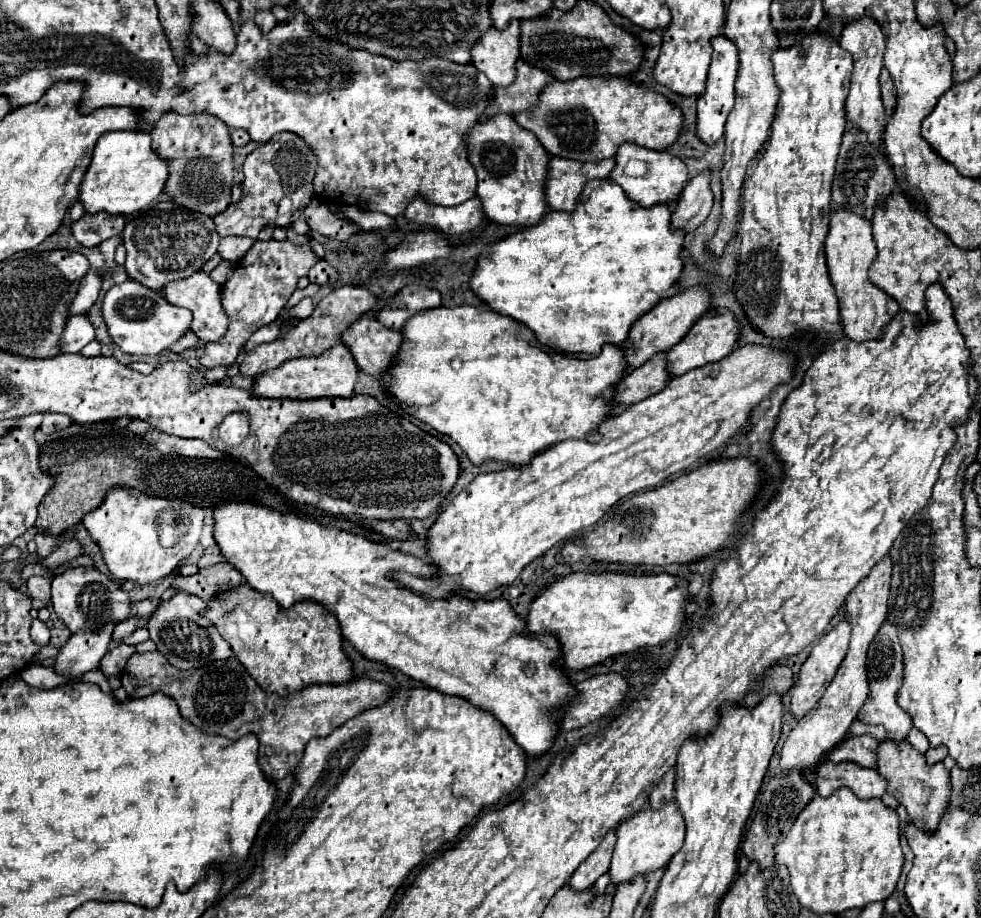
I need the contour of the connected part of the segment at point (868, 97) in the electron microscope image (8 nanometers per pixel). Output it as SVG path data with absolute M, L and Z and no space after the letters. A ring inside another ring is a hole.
M861 16L845 24L839 44L847 52L851 52L855 60L855 70L851 76L851 90L849 90L847 104L845 104L847 120L853 126L859 126L861 130L865 130L869 134L869 140L873 140L873 144L879 146L881 132L885 130L885 112L883 112L881 90L879 90L879 72L883 68L883 54L885 54L885 34L881 26L877 24L877 20L873 20L871 16Z

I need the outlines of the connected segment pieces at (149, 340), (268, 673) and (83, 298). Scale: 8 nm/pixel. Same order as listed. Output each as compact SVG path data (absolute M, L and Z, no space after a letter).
M131 278L123 284L115 284L103 300L103 318L113 342L127 354L137 356L159 356L161 352L169 350L183 334L191 330L193 316L187 308L177 308L167 302L159 292L145 290L139 282Z
M243 584L211 602L205 610L205 618L209 618L217 626L219 634L231 644L237 660L267 694L275 692L279 696L289 696L313 684L347 684L353 680L353 664L343 652L339 622L337 618L333 618L333 614L327 614L325 608L317 602L305 600L293 604L291 608L281 608L271 596L253 592L249 584Z
M89 270L89 274L85 274L85 278L81 278L77 298L73 300L73 304L69 308L69 314L85 314L85 312L89 312L89 308L97 300L99 288L101 288L101 278L97 276L95 270Z

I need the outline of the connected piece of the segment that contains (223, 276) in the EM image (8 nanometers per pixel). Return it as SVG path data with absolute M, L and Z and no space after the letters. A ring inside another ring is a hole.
M223 260L223 262L211 272L211 278L213 278L215 282L219 282L219 284L225 284L227 278L233 274L233 270L235 270L235 264L229 262L229 260Z

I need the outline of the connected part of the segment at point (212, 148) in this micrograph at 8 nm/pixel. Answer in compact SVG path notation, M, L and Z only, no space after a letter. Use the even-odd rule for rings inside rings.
M165 112L153 126L151 138L153 148L173 162L173 166L169 166L169 182L165 190L177 204L209 216L217 216L231 204L233 144L225 122L209 112L193 112L185 116Z

